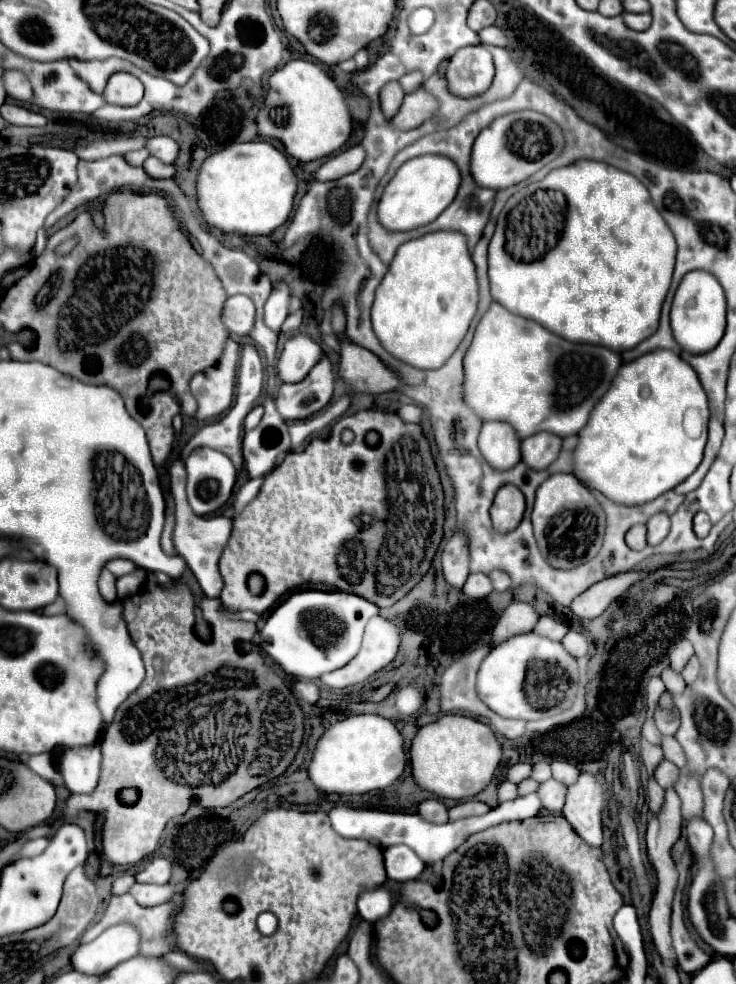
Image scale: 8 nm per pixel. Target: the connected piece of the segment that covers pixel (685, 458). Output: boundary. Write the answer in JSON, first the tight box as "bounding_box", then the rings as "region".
{"bounding_box":[574,350,708,506],"region":[[[672,350],[648,352],[618,370],[610,390],[592,410],[588,426],[580,430],[580,442],[574,450],[574,474],[580,476],[584,484],[600,490],[606,498],[618,504],[638,506],[654,500],[684,482],[702,462],[702,452],[708,440],[708,418],[708,398],[692,366],[688,366],[688,362],[684,362],[680,354]]]}

